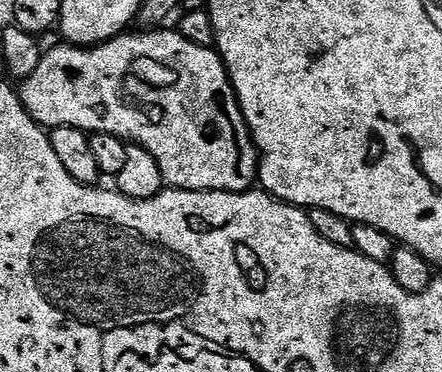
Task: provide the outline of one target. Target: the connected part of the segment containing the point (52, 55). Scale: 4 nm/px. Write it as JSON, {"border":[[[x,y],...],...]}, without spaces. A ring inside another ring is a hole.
{"border":[[[146,29],[143,35],[130,35],[123,33],[116,39],[110,39],[106,43],[99,43],[97,47],[84,48],[73,45],[61,45],[54,47],[43,54],[40,65],[32,77],[26,79],[20,87],[20,98],[26,106],[26,112],[33,117],[39,127],[43,129],[55,129],[57,127],[71,127],[96,135],[111,135],[125,141],[127,144],[143,147],[160,165],[162,182],[167,188],[180,191],[249,191],[255,186],[258,179],[258,148],[254,145],[254,138],[250,136],[250,127],[238,104],[238,95],[234,92],[234,84],[230,82],[230,74],[226,72],[226,64],[222,62],[221,55],[214,47],[201,47],[192,45],[177,29]]]}

